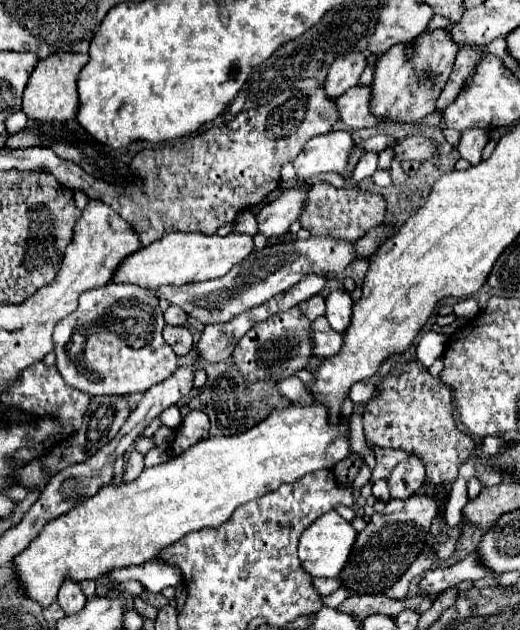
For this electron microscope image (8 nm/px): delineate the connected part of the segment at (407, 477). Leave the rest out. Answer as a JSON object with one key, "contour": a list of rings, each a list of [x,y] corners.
{"contour":[[[416,457],[400,461],[386,479],[392,499],[408,499],[424,485],[424,465]]]}

